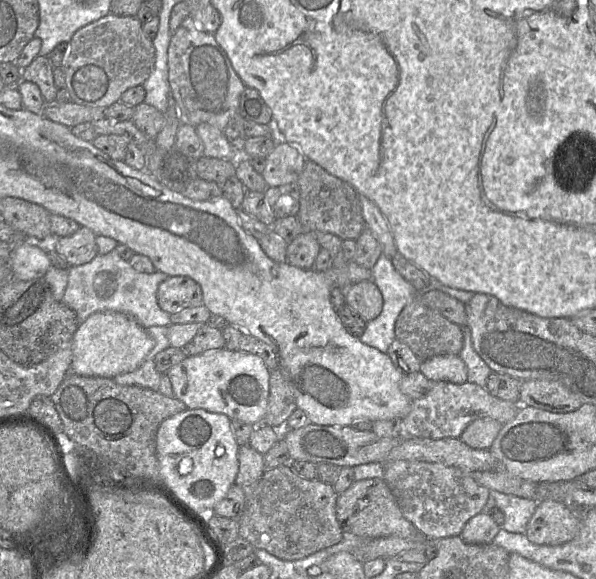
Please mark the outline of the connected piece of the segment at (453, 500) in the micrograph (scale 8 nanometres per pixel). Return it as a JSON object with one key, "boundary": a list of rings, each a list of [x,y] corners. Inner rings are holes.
{"boundary":[[[426,461],[385,462],[383,479],[394,494],[404,517],[431,540],[460,536],[466,522],[483,511],[491,493],[456,467]]]}

